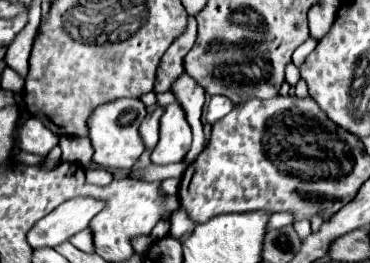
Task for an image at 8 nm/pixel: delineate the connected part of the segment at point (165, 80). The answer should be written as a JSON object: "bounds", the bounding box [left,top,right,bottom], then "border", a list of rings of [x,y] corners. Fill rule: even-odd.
{"bounds":[154,16,196,92],"border":[[[188,16],[186,30],[170,44],[170,48],[162,56],[162,62],[158,64],[156,82],[154,82],[156,92],[170,90],[174,80],[184,72],[184,56],[194,46],[194,40],[196,40],[196,18]]]}

